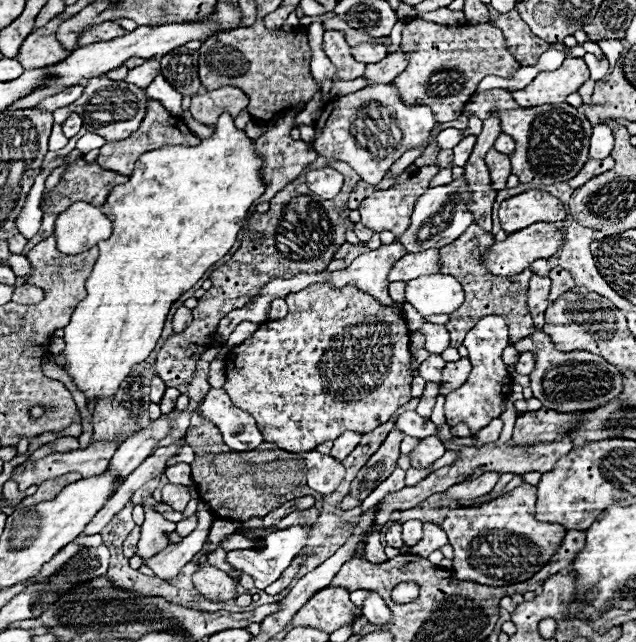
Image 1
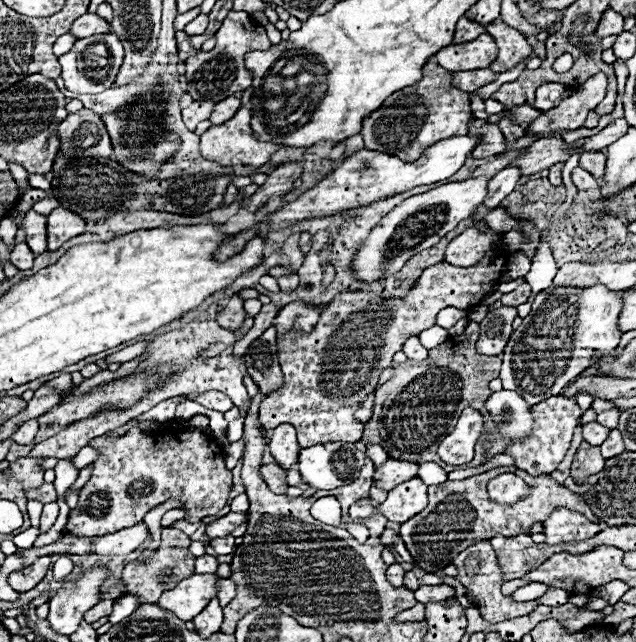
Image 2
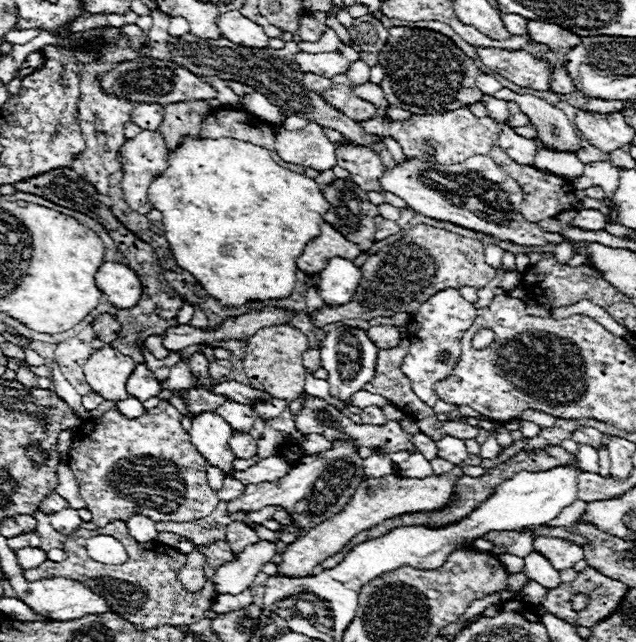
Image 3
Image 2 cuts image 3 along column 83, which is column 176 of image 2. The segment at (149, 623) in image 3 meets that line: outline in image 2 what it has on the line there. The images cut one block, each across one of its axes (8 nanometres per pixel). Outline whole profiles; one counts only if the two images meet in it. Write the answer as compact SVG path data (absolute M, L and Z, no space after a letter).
M162 528L162 544L158 550L154 550L154 556L146 562L134 560L128 562L122 570L122 578L128 586L130 594L136 594L140 598L142 604L156 604L156 600L160 600L160 594L166 592L168 588L172 588L176 582L188 578L194 574L194 556L188 552L188 538L184 532L176 530L176 528Z

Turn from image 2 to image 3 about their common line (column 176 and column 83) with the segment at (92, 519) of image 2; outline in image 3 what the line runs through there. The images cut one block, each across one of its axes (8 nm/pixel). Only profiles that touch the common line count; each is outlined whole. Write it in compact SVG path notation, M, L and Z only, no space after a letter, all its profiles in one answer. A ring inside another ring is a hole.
M168 402L144 410L138 418L126 418L110 410L100 418L88 418L76 428L68 466L78 482L80 496L98 528L112 520L130 520L136 512L156 522L192 522L208 516L220 502L208 486L208 460L192 446L188 432L180 426L182 414ZM130 456L148 456L148 468L136 468L128 480Z

